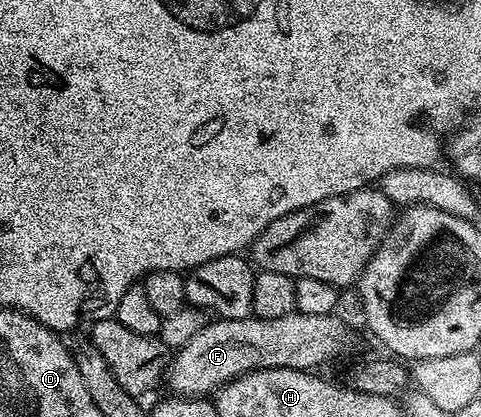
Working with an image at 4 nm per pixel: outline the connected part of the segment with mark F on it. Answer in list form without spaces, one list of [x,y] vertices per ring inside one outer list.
[[[292,312],[277,316],[277,320],[252,316],[208,321],[189,344],[174,351],[165,375],[166,385],[171,385],[172,395],[203,398],[214,395],[220,386],[226,386],[251,370],[293,368],[314,371],[319,368],[315,366],[337,357],[351,342],[351,330],[339,317],[338,313],[309,316]]]

